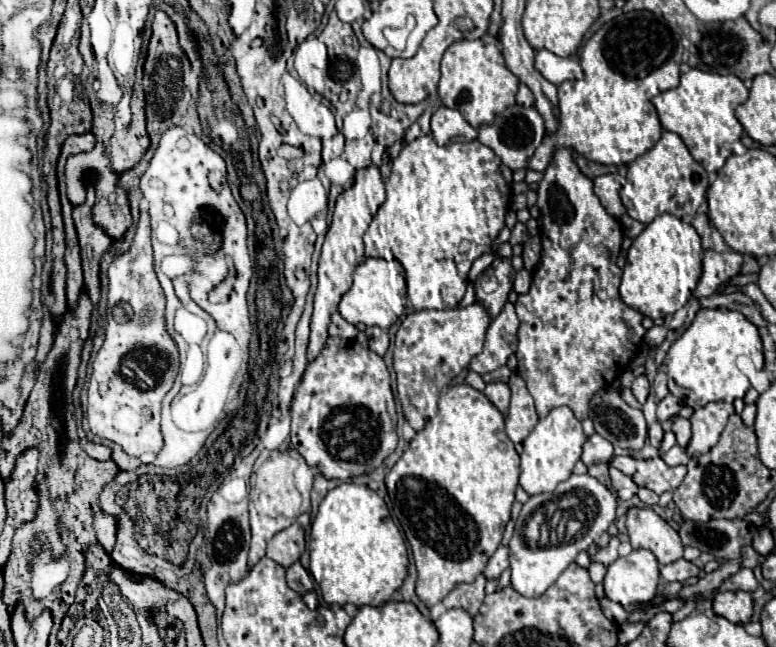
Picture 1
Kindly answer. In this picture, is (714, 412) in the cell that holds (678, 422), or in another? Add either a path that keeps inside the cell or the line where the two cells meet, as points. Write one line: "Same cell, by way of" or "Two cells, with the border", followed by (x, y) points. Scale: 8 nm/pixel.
Two cells, with the border (686, 448), (689, 444), (689, 441), (691, 440), (692, 435), (691, 422), (689, 421), (689, 419)

